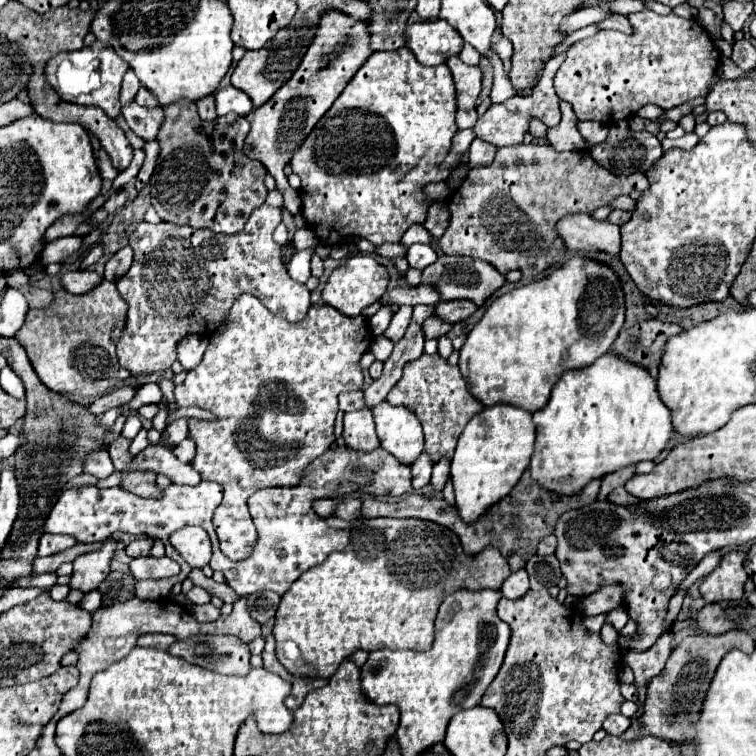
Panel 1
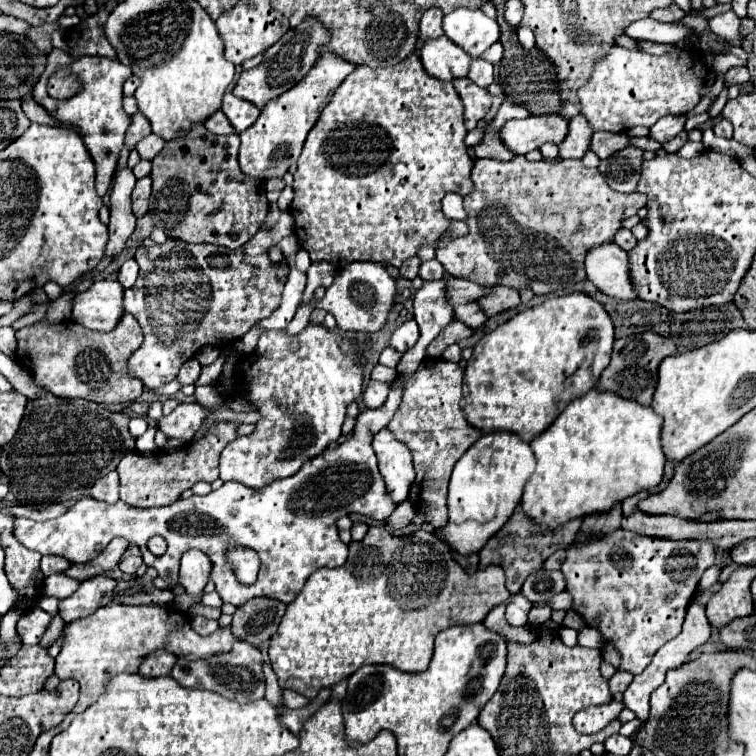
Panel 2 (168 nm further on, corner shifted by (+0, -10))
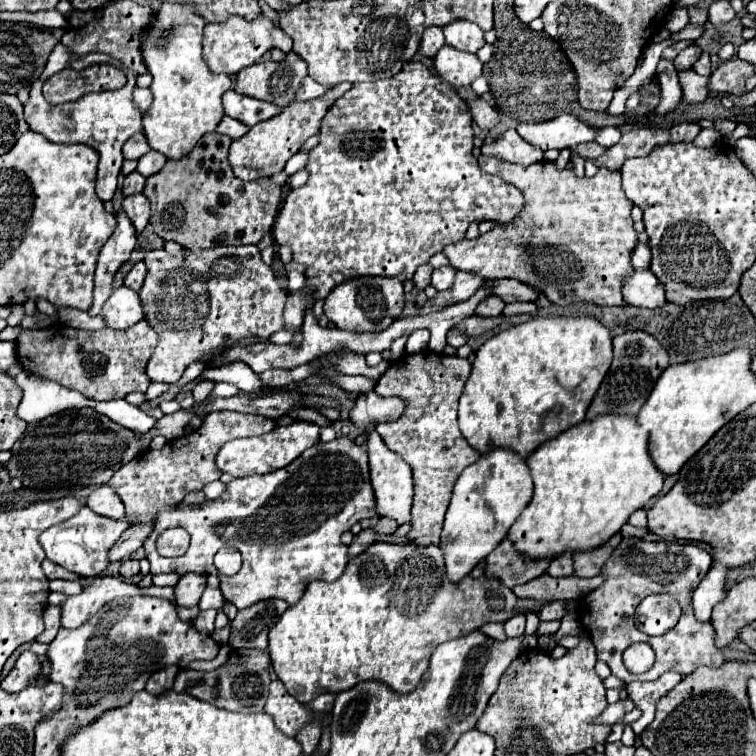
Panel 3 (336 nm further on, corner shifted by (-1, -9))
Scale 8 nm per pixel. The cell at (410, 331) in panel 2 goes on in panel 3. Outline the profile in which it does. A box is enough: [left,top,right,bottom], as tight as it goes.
[406,329,430,353]

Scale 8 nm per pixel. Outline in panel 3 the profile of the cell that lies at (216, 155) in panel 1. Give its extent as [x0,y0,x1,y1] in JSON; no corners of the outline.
[142,133,282,251]

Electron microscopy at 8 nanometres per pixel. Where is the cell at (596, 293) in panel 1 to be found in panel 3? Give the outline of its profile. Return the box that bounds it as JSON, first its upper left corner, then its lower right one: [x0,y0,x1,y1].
[460,317,612,459]

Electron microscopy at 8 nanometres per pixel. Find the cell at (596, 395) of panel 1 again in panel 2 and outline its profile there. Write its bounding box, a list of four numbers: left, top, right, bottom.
[523,388,665,528]

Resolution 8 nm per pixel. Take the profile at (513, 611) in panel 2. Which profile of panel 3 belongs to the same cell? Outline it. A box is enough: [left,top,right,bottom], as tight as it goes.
[504,615,526,637]

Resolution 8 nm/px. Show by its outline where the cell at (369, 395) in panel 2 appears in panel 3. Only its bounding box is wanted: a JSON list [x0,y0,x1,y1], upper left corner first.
[350,391,406,431]

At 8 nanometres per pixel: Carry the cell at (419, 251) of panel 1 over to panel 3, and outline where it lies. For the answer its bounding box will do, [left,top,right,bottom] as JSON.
[432,267,456,291]

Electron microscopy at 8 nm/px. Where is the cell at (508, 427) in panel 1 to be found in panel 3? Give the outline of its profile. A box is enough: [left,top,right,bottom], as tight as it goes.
[440,449,532,583]

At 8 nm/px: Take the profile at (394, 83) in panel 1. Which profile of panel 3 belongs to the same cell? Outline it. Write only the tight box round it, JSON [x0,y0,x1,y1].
[274,63,524,331]

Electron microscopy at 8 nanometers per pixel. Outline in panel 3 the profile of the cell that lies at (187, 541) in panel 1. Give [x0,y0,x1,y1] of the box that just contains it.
[174,573,206,607]

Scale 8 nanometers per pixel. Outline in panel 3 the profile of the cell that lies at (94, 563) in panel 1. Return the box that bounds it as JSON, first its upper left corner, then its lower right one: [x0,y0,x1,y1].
[62,577,199,629]

